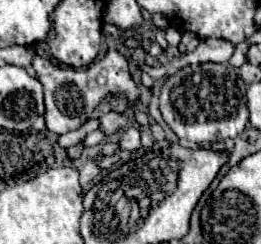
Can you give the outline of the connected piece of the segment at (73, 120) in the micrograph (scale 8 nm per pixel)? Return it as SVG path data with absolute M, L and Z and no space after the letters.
M110 49L102 59L96 59L88 67L78 68L66 65L54 65L50 59L42 55L34 55L32 67L36 71L38 81L44 85L44 101L46 101L46 127L54 135L68 133L72 129L78 129L86 123L88 115L98 107L98 103L112 93L124 93L130 103L134 103L140 95L136 83L130 77L128 61L122 53L116 49Z

